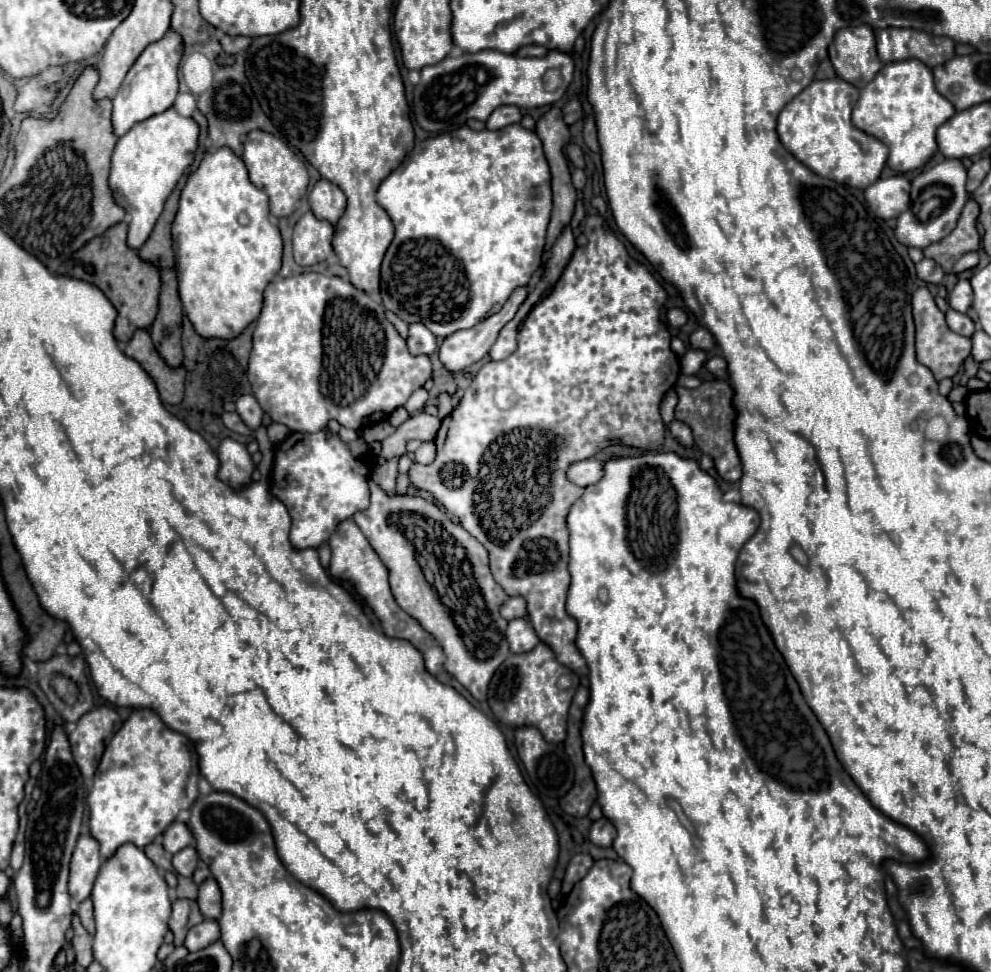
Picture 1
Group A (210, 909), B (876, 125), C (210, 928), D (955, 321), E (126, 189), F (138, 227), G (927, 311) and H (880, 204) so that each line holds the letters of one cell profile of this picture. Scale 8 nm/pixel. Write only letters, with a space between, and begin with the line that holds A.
A
B
C
D
E F
G
H

